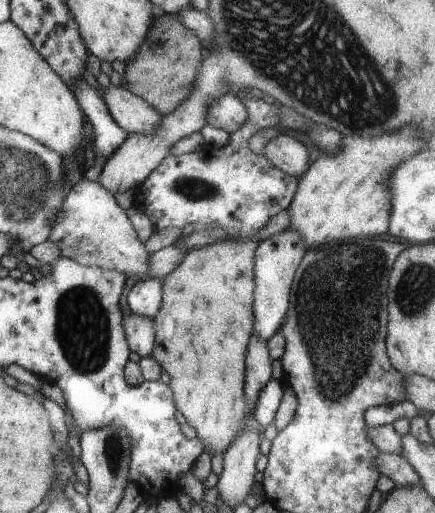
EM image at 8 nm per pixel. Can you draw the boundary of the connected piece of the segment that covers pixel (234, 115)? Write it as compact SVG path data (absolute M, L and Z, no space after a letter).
M227 93L214 100L208 106L206 124L222 128L231 134L239 130L246 121L248 112L236 94Z

